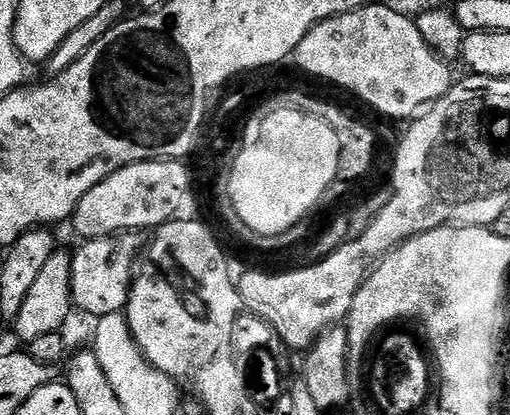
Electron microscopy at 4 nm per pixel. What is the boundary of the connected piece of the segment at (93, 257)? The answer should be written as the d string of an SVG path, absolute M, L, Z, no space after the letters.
M136 232L118 233L116 237L94 237L81 243L72 254L71 291L78 310L90 313L93 319L124 310L129 303L129 291L135 280L133 256L137 253Z

